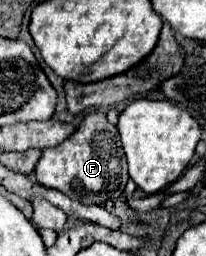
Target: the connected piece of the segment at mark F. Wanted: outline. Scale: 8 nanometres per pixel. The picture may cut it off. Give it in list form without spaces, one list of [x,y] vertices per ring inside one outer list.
[[[89,112],[65,142],[43,150],[35,168],[35,178],[45,188],[59,190],[83,204],[103,204],[105,200],[119,198],[129,174],[117,128],[109,124],[103,112]]]

